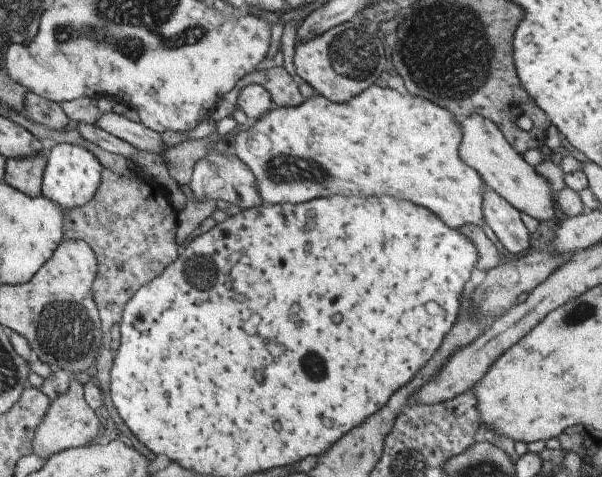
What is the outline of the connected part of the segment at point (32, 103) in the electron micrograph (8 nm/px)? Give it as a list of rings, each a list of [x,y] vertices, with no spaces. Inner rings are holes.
[[[33,92],[25,95],[25,116],[34,123],[40,123],[49,129],[62,131],[69,123],[61,105],[49,101]]]

